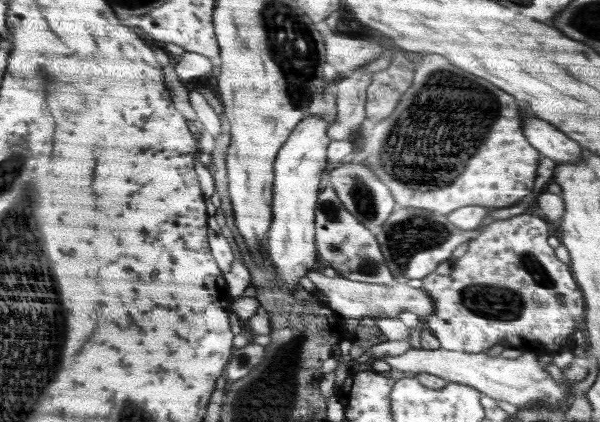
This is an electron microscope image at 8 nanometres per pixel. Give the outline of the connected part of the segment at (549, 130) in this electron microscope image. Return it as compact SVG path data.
M521 115L523 117L523 135L525 139L541 151L541 155L547 155L559 163L571 163L581 159L581 145L569 139L565 133L549 125L547 121L533 117L533 115Z

